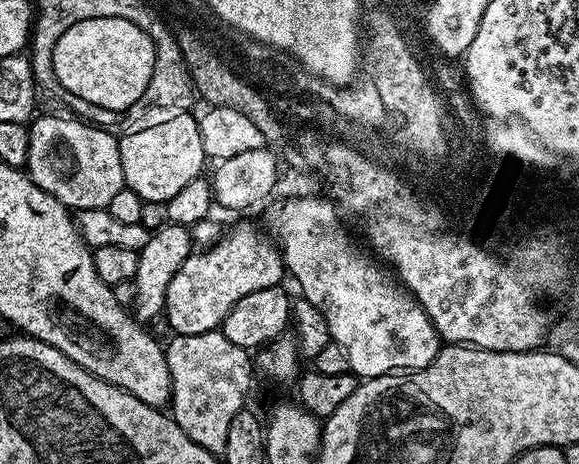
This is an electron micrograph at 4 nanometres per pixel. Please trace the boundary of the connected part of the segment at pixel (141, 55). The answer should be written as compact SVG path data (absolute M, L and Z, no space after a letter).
M85 19L81 23L73 23L57 39L57 47L53 47L53 71L65 91L73 91L77 99L85 104L94 105L96 110L108 109L111 113L121 114L141 98L145 87L149 87L149 75L153 75L155 66L155 48L151 42L151 36L137 23L129 23L129 19Z

